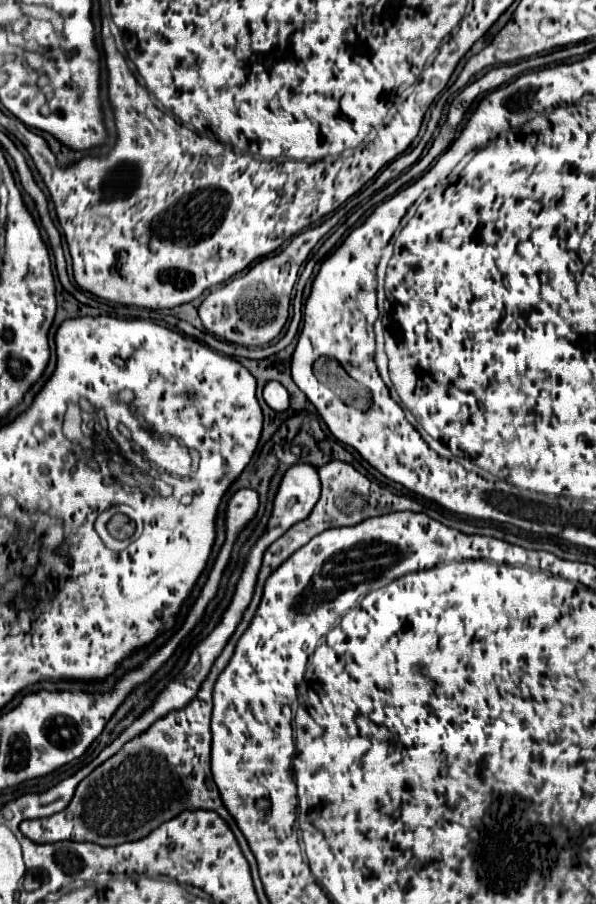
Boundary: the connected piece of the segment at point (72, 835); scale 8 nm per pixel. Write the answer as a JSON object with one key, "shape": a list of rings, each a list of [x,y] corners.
{"shape":[[[249,613],[239,625],[239,633],[231,637],[223,655],[217,659],[201,691],[189,707],[173,711],[157,721],[141,737],[129,741],[117,755],[99,765],[89,777],[85,777],[69,807],[45,819],[33,819],[21,823],[21,833],[35,843],[55,841],[91,841],[97,845],[121,845],[127,841],[139,841],[147,837],[161,823],[171,821],[183,811],[215,811],[227,825],[237,831],[237,825],[225,809],[217,785],[211,781],[211,709],[213,687],[219,673],[227,667],[237,639],[249,625]]]}

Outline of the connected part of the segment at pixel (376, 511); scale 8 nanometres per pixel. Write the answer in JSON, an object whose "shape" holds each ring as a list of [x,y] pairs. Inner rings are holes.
{"shape":[[[329,461],[327,465],[319,467],[319,477],[321,477],[321,483],[323,483],[323,491],[321,491],[321,499],[317,501],[313,513],[305,519],[305,521],[299,521],[297,525],[293,525],[283,537],[279,537],[275,541],[275,545],[271,545],[267,551],[265,551],[265,557],[263,557],[263,567],[261,567],[261,573],[259,573],[259,581],[257,581],[257,595],[261,595],[261,587],[265,585],[267,577],[283,563],[287,561],[287,557],[291,557],[299,547],[307,545],[315,535],[323,533],[325,529],[331,529],[331,527],[351,527],[351,525],[357,525],[369,517],[377,517],[377,515],[387,515],[391,511],[423,511],[423,505],[413,501],[413,499],[407,499],[407,497],[397,497],[397,495],[387,495],[387,489],[379,487],[377,483],[371,483],[367,481],[367,477],[363,477],[359,471],[355,471],[349,463],[343,463],[343,461]]]}

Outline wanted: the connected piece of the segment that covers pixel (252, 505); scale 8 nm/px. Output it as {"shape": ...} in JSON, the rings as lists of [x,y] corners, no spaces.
{"shape":[[[240,489],[229,499],[226,539],[212,569],[215,569],[215,565],[221,563],[224,573],[230,563],[235,540],[239,537],[239,533],[245,529],[245,525],[255,519],[257,511],[259,511],[259,493],[255,493],[252,489]]]}

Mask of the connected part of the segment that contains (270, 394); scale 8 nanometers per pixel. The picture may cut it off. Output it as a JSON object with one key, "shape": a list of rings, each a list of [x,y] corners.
{"shape":[[[269,381],[269,383],[265,385],[265,389],[263,389],[263,399],[265,399],[265,403],[267,403],[273,411],[283,413],[283,411],[289,409],[289,393],[287,393],[287,389],[285,389],[281,383],[277,383],[277,381]]]}

